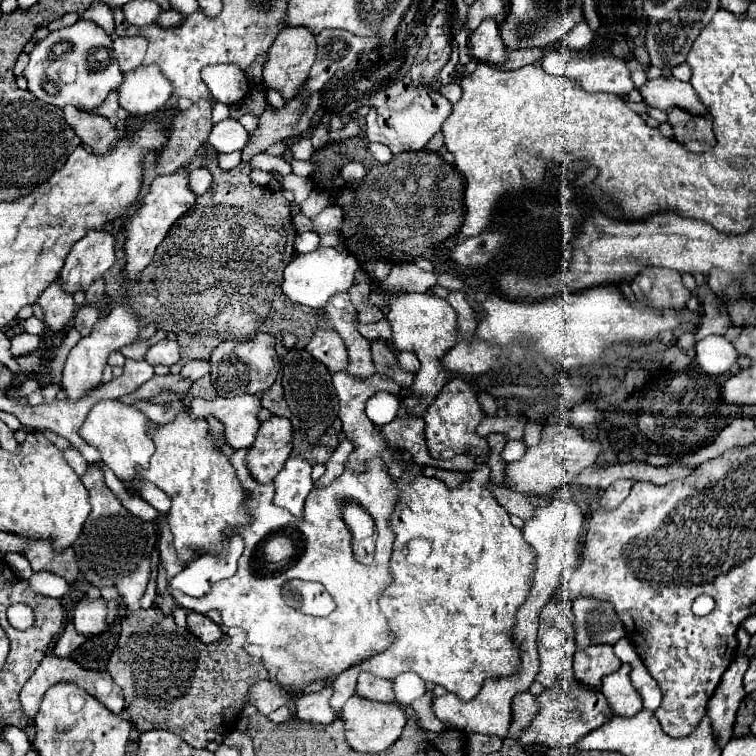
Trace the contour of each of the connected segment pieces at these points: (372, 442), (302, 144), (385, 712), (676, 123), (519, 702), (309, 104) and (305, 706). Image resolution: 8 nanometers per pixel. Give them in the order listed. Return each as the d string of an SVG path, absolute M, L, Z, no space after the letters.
M339 370L333 374L333 386L335 386L335 392L337 392L337 398L339 398L339 404L341 404L341 410L339 410L339 418L343 420L343 432L347 434L347 438L353 440L355 444L355 450L353 454L349 454L349 458L353 460L359 460L359 462L365 462L365 458L373 458L373 456L381 456L381 460L389 458L389 454L397 448L391 448L387 446L387 442L383 440L383 436L377 432L377 428L373 426L373 422L365 416L365 404L371 396L375 396L377 392L389 392L393 396L399 398L399 414L397 418L409 418L409 412L407 412L407 406L405 406L405 400L401 396L401 388L399 386L393 386L393 382L381 378L379 374L373 374L373 378L359 378L359 376L351 376L347 370Z
M299 138L297 142L291 144L291 154L295 156L295 160L309 160L313 156L313 152L315 152L315 148L309 138Z
M351 700L339 716L345 722L345 738L357 752L383 752L401 736L401 730L407 722L403 706L373 700Z
M671 108L667 120L673 126L675 140L691 152L709 152L715 146L711 118L707 114L691 114L683 108Z
M521 692L513 698L513 720L509 726L509 738L517 738L519 730L527 728L537 714L535 696L531 692Z
M301 86L299 94L285 102L283 108L271 108L267 104L265 112L259 116L259 128L249 136L247 146L243 148L243 162L249 162L251 156L263 152L267 146L281 142L285 138L301 136L311 128L311 118L319 108L319 94L305 94L305 86Z
M325 686L313 694L299 694L295 700L297 718L301 718L305 722L315 722L315 724L333 722L337 718L337 712L329 704L331 694L333 694L331 686Z

